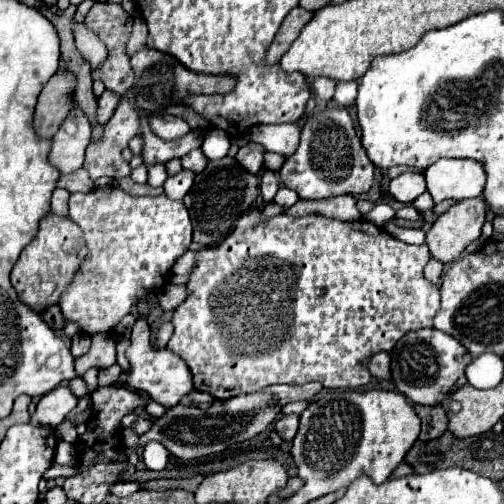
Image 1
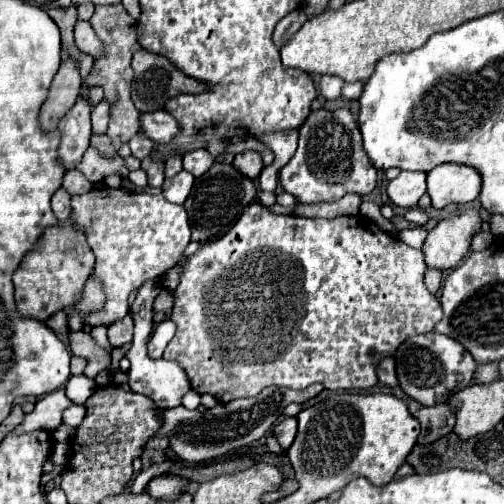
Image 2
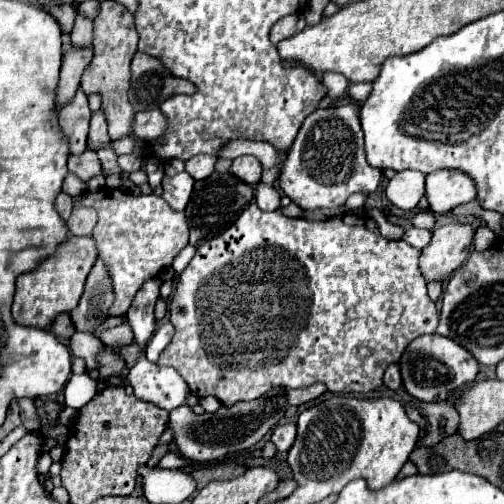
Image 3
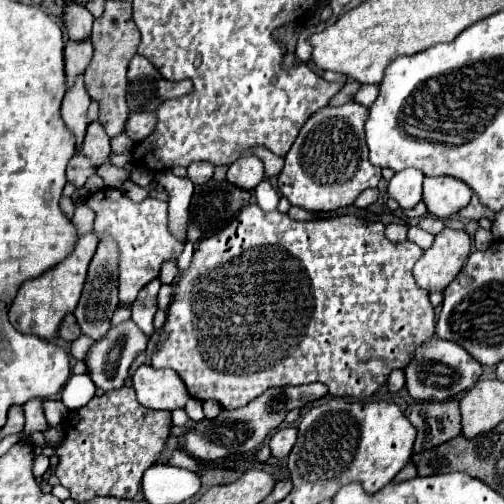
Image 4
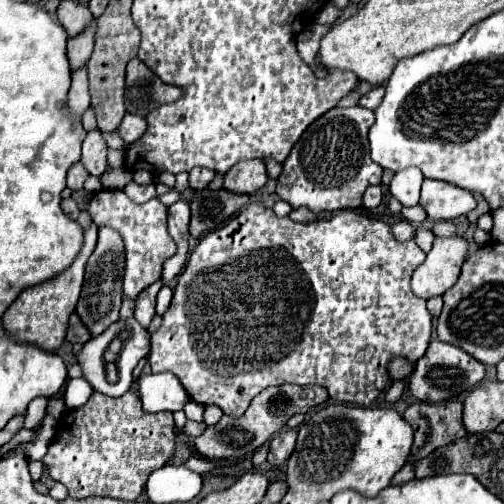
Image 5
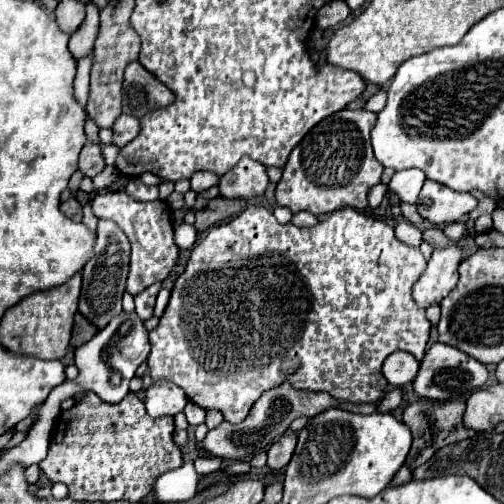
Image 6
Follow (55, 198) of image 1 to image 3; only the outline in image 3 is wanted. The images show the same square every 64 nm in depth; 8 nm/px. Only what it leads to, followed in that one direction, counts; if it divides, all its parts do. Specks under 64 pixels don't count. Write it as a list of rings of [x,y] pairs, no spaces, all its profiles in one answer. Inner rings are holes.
[[[60,192],[60,194],[56,196],[54,206],[56,206],[56,212],[60,214],[60,218],[66,222],[66,220],[70,218],[70,212],[72,212],[72,196]]]

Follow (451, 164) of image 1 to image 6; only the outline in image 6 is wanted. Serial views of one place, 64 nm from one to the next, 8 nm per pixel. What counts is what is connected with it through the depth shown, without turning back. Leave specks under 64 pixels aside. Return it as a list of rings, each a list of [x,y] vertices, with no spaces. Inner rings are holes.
[[[426,180],[418,198],[418,212],[432,224],[444,226],[458,222],[464,214],[478,206],[478,200],[468,192],[456,192],[438,182]]]

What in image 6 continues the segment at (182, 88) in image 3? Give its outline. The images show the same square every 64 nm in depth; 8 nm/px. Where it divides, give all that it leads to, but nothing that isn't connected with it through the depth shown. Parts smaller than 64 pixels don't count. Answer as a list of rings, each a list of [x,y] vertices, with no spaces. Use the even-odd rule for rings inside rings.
[[[130,62],[124,74],[124,104],[122,110],[136,118],[168,106],[176,100],[174,92],[166,88],[154,74],[150,74],[140,62]]]

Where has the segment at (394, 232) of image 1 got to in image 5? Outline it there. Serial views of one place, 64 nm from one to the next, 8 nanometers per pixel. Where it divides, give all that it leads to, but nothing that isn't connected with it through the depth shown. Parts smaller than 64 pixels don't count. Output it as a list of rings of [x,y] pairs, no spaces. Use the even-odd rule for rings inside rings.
[[[416,228],[416,234],[414,234],[414,242],[424,250],[428,252],[432,248],[432,240],[434,240],[434,234],[426,228]]]

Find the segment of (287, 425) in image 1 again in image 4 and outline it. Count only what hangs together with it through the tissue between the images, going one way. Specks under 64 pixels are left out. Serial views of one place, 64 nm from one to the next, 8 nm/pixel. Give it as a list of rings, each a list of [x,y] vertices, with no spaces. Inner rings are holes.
[[[284,426],[284,428],[276,430],[274,436],[270,438],[272,456],[276,456],[276,458],[288,456],[292,446],[294,446],[294,442],[296,442],[296,428],[294,426]]]

